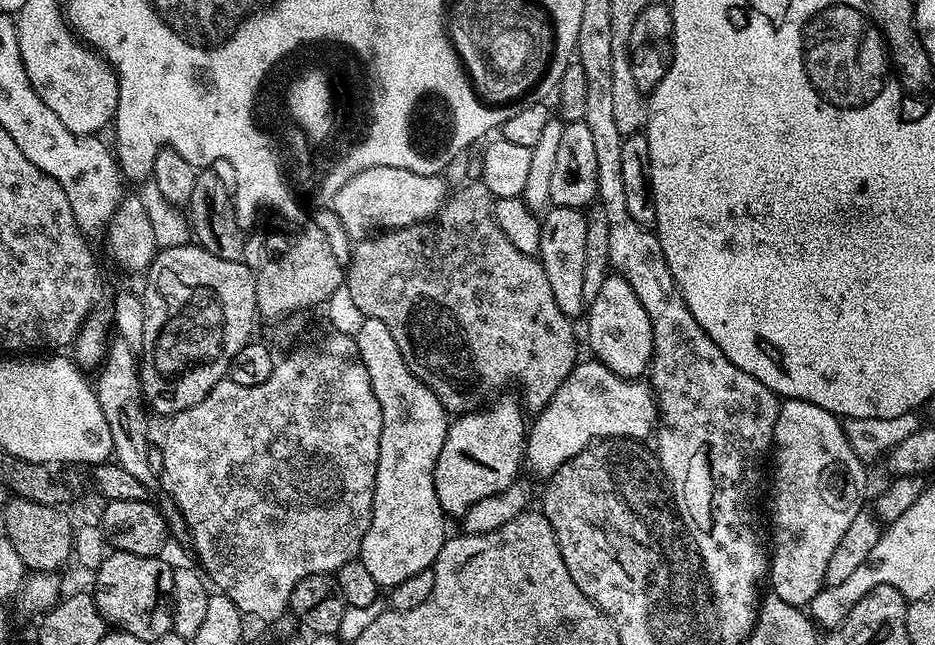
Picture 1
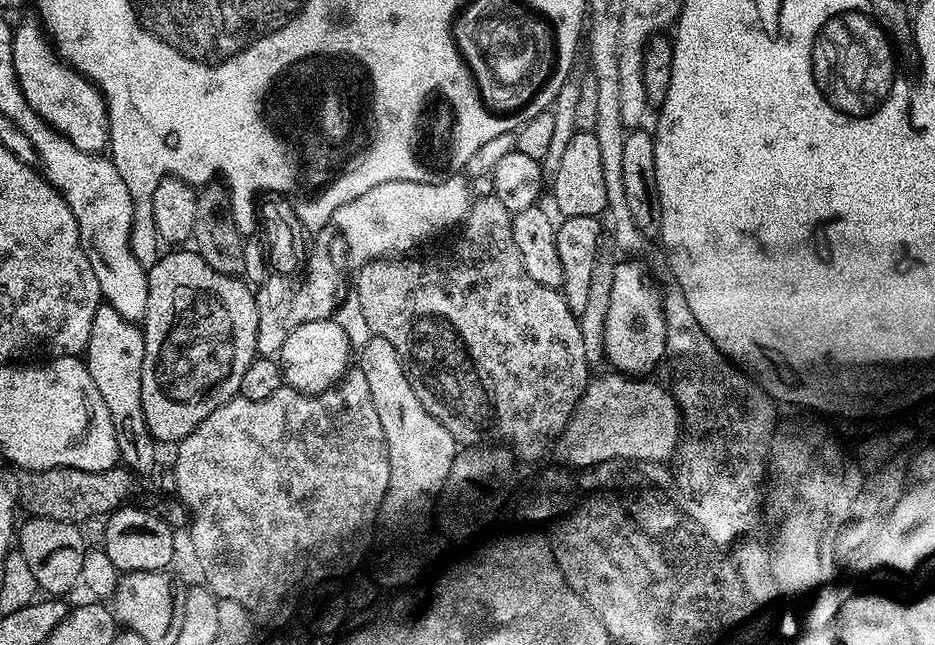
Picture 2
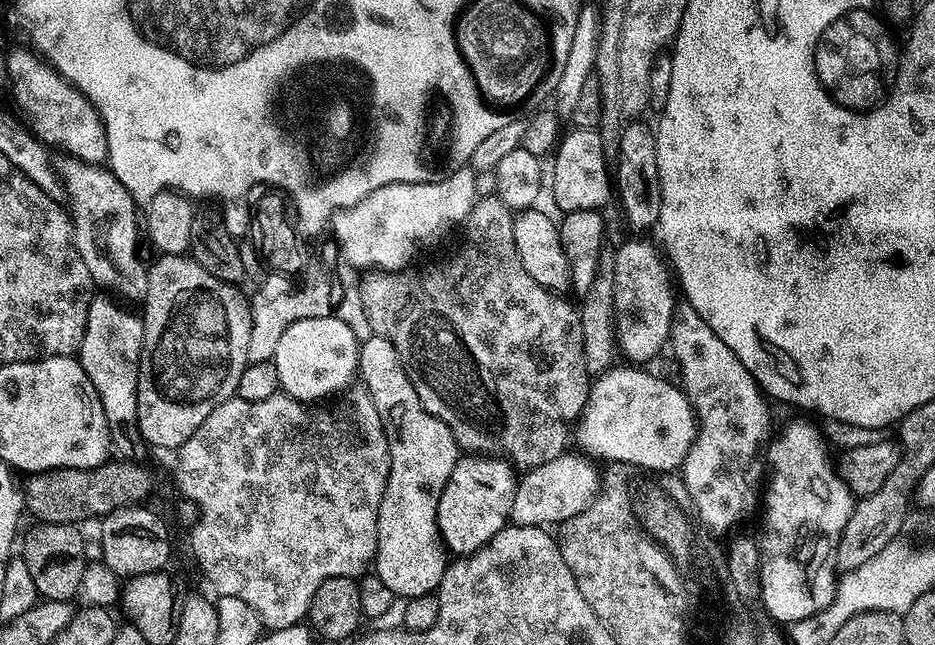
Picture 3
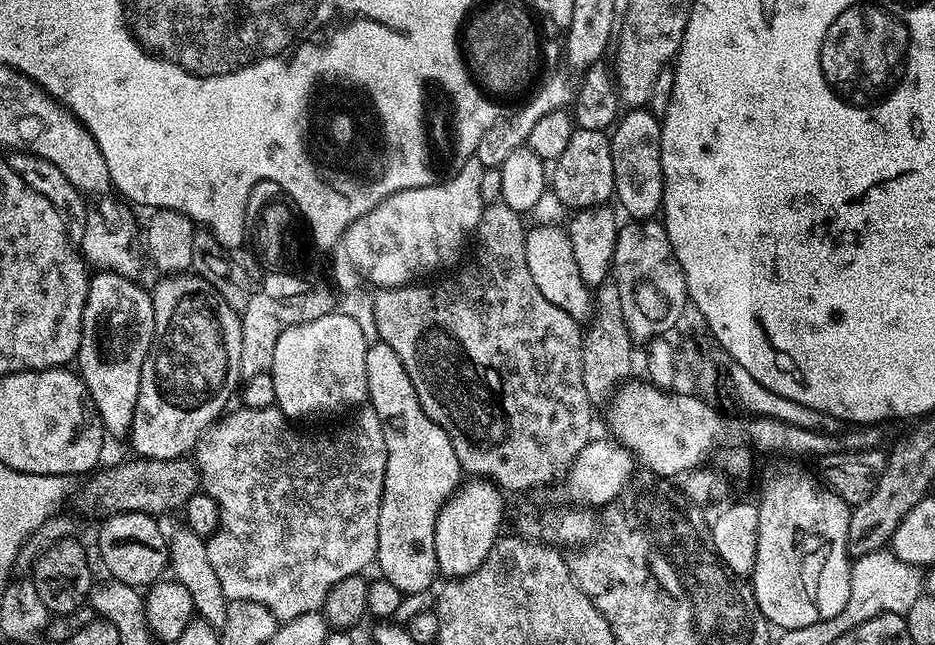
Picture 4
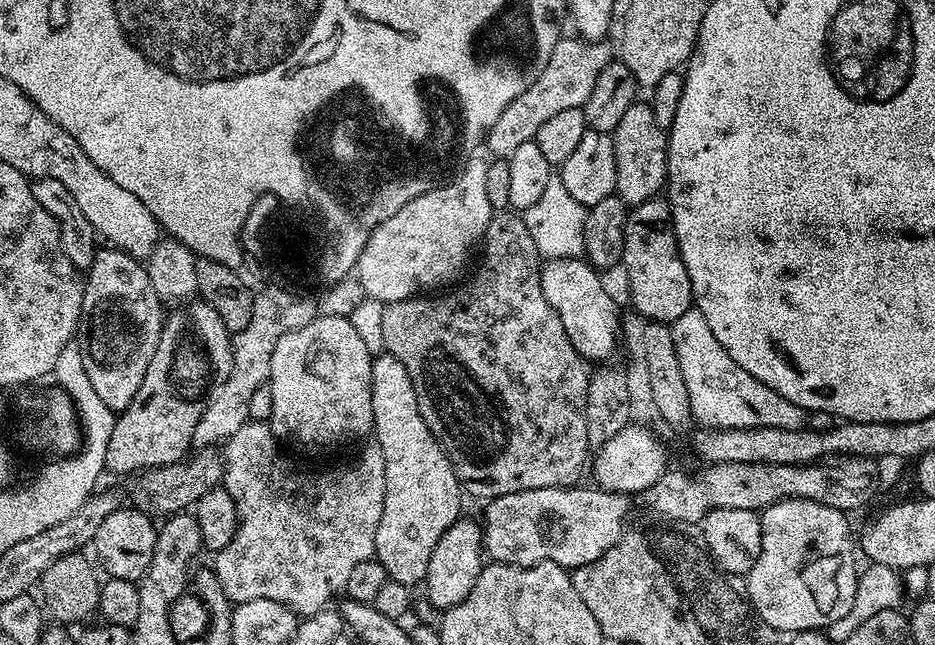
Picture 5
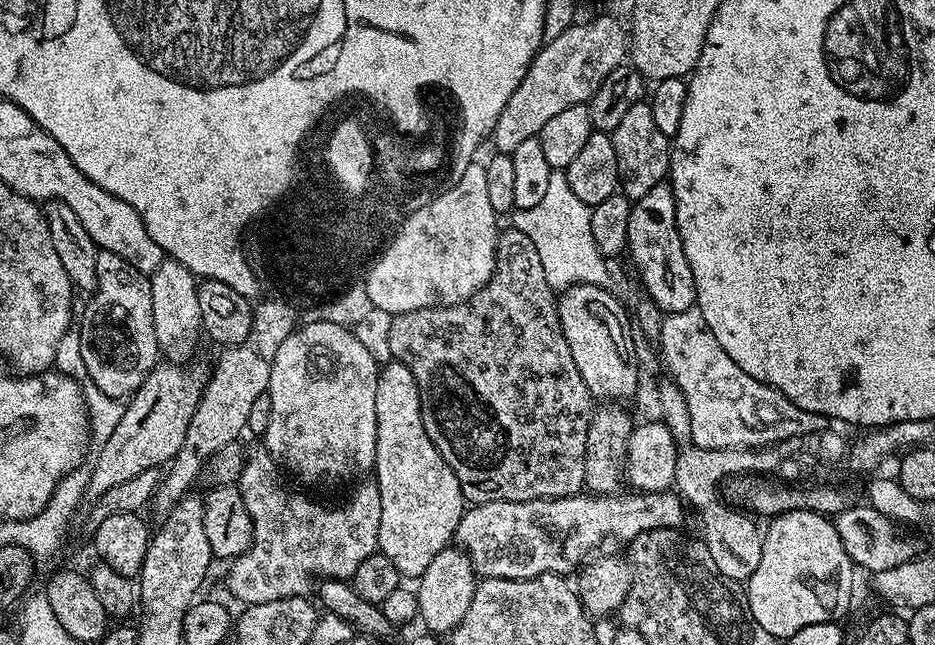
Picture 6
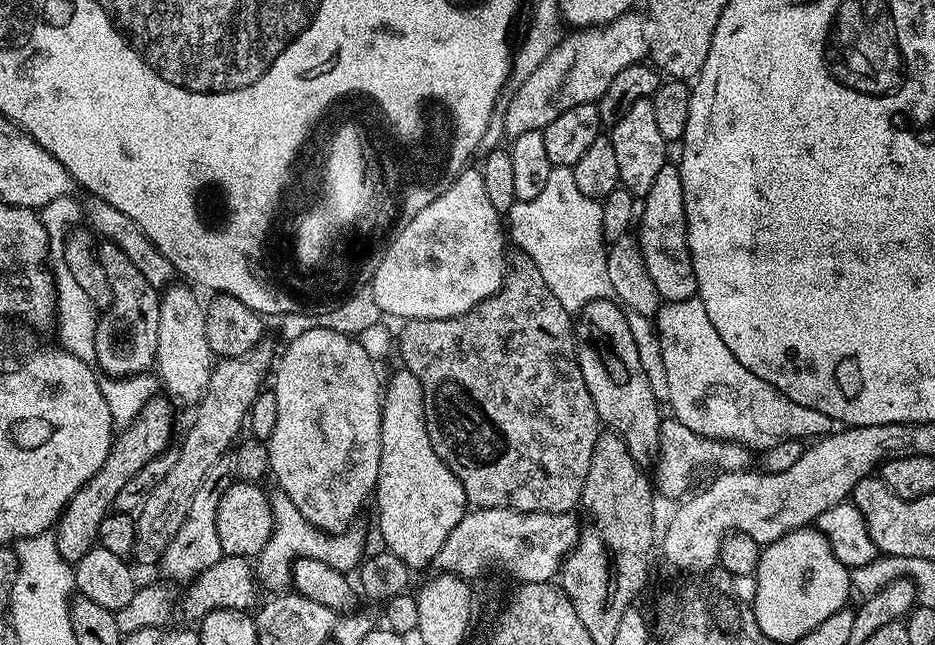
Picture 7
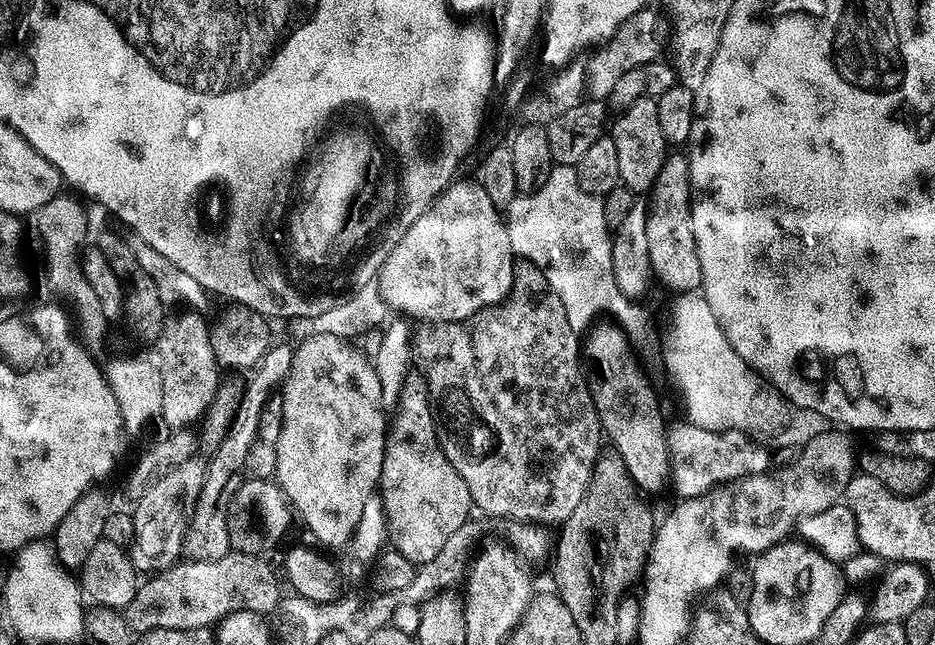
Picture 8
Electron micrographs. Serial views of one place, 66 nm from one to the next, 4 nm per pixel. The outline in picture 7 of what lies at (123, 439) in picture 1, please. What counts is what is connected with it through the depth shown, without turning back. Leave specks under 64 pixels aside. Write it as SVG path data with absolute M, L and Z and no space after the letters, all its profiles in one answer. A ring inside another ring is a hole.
M104 242L99 245L102 270L110 282L112 301L99 313L96 321L96 337L92 350L95 363L105 377L134 376L147 373L156 363L158 346L158 322L161 293L146 282L130 258L118 250L118 246Z

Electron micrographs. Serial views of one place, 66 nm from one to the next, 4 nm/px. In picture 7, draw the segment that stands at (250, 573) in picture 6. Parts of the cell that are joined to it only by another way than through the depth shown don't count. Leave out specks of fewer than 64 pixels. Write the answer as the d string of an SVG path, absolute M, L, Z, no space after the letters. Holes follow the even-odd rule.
M276 494L276 497L273 495L270 505L272 507L272 533L258 557L260 576L262 574L268 580L287 581L292 575L292 563L299 560L301 556L318 558L318 562L326 562L338 569L339 572L348 574L351 573L351 568L353 571L359 565L365 555L366 549L364 549L362 533L344 530L339 534L332 535L323 532L307 520L298 510L298 506L294 506L294 502L290 502L290 498L283 494Z

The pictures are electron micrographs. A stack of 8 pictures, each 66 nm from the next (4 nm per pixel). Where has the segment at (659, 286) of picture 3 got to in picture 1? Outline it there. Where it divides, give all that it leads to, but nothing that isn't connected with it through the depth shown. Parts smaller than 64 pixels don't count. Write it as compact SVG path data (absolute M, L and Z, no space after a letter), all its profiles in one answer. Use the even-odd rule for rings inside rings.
M610 274L602 282L602 290L587 305L588 348L593 357L605 364L616 376L625 380L634 380L649 371L652 362L652 327L638 294L630 290L630 282L621 276Z

